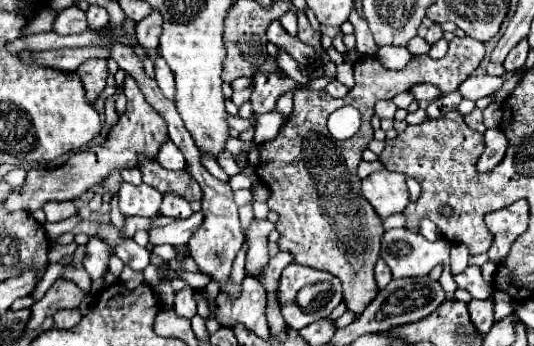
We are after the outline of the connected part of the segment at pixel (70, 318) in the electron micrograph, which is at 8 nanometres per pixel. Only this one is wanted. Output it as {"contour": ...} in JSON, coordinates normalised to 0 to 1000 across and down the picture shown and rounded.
{"contour":[[[118,893],[110,896],[99,916],[101,948],[109,948],[109,954],[116,954],[116,948],[135,948],[135,942],[142,942],[146,931],[150,931],[150,902],[139,893]]]}

